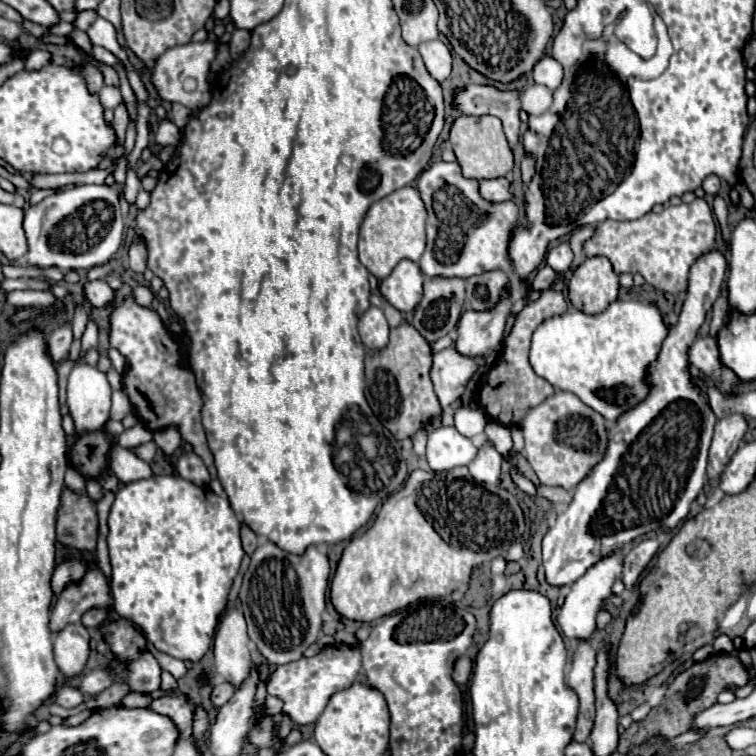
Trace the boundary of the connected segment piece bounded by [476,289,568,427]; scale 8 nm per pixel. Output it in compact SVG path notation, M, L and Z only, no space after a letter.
M544 289L536 301L528 303L528 307L524 307L518 313L510 333L504 337L504 349L502 349L500 359L496 359L496 363L488 369L488 373L480 385L480 391L476 395L478 409L482 413L486 413L486 417L490 421L496 421L504 427L520 425L532 407L540 405L546 397L550 397L554 393L554 387L546 379L542 379L534 373L534 369L528 361L528 351L530 351L530 339L532 339L534 329L544 319L564 315L566 309L568 309L568 305L566 305L566 299L562 293L558 293L554 289Z

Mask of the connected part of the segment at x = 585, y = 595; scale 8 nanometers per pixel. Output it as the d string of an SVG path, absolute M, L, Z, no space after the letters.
M622 549L612 551L610 555L596 561L572 587L566 595L564 605L558 609L556 625L564 637L574 641L588 641L596 629L596 613L602 609L602 603L612 595L612 585L622 575Z

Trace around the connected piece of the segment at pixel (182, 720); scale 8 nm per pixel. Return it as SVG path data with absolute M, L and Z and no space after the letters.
M162 695L158 699L152 699L150 709L160 715L170 717L176 723L176 727L180 729L180 737L188 739L192 735L192 709L182 697Z

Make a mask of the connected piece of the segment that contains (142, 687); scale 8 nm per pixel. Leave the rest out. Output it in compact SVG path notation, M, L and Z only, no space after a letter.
M142 653L142 657L138 657L138 661L134 661L134 665L130 665L130 677L126 679L126 683L132 687L132 691L138 693L152 693L160 687L160 665L154 659L152 653Z

